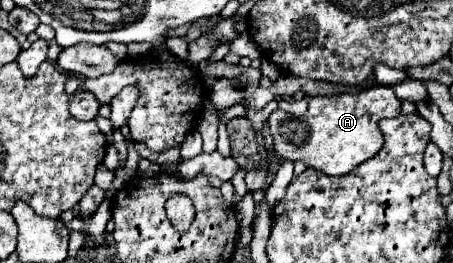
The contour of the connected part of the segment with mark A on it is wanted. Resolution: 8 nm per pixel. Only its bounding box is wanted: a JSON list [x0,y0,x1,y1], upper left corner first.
[269,86,401,176]

